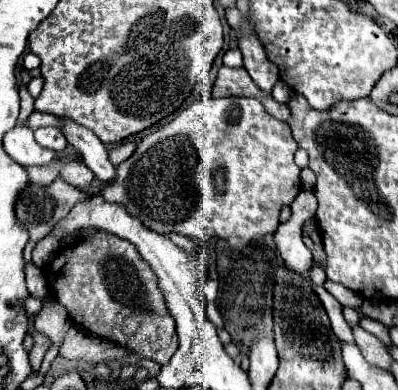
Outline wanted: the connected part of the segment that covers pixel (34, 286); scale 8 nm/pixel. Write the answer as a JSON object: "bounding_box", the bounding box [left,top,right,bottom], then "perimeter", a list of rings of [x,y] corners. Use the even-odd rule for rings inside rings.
{"bounding_box":[25,263,49,299],"perimeter":[[[27,263],[27,267],[25,267],[25,281],[27,281],[29,293],[31,293],[33,297],[41,299],[41,297],[47,297],[47,295],[49,295],[47,279],[45,279],[43,271],[37,269],[33,263]]]}

